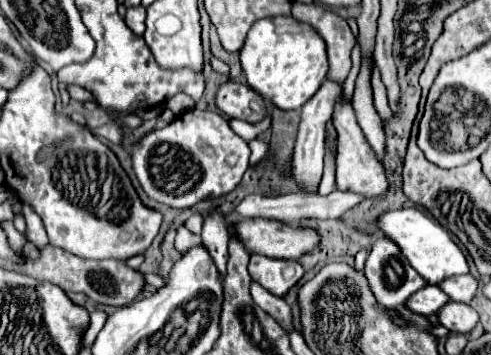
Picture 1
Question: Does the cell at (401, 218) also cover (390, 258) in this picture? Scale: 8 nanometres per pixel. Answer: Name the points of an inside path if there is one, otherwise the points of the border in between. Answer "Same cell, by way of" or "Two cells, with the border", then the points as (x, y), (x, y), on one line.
Two cells, with the border (383, 236), (397, 245), (397, 248), (401, 251), (401, 256), (408, 260), (408, 263), (416, 270), (416, 273), (420, 275), (421, 280), (424, 280)

